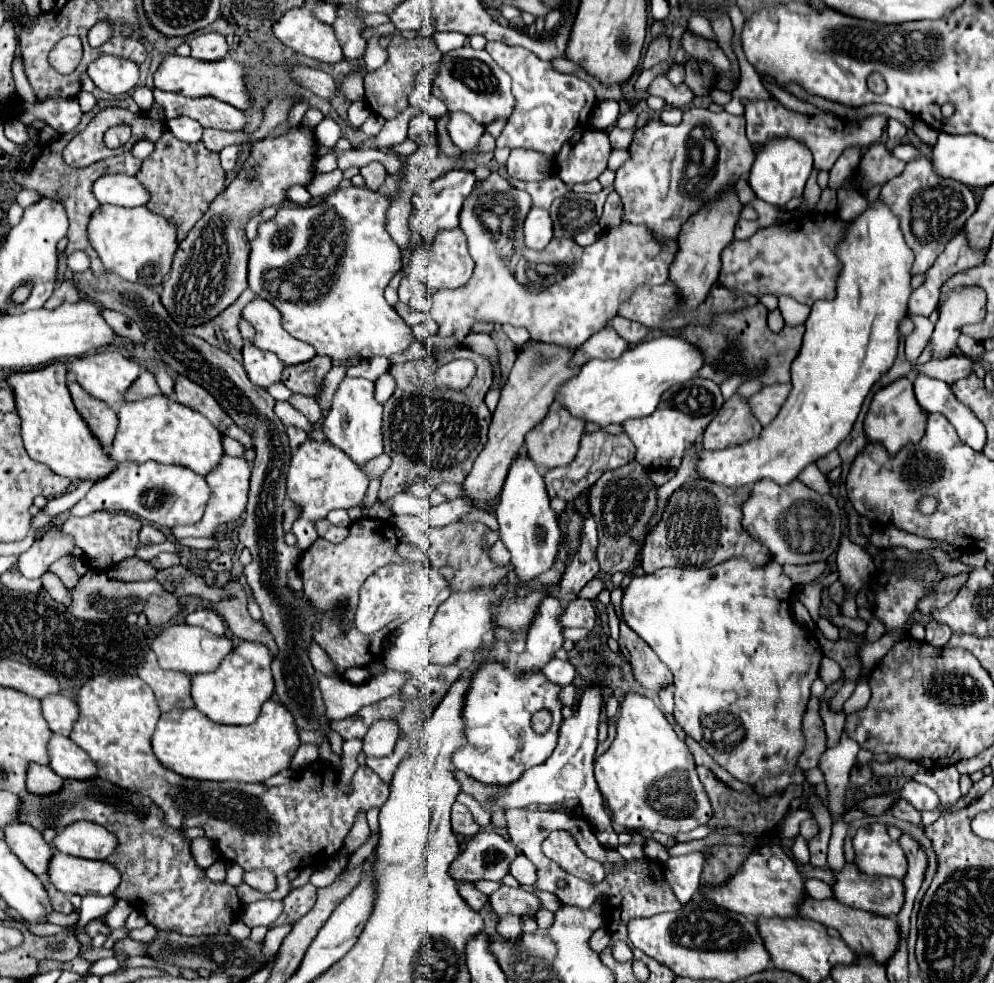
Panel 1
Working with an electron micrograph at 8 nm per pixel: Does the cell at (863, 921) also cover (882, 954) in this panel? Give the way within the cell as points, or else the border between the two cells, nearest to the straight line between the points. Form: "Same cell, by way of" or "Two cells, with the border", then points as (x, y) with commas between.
Same cell, by way of (875, 936)

